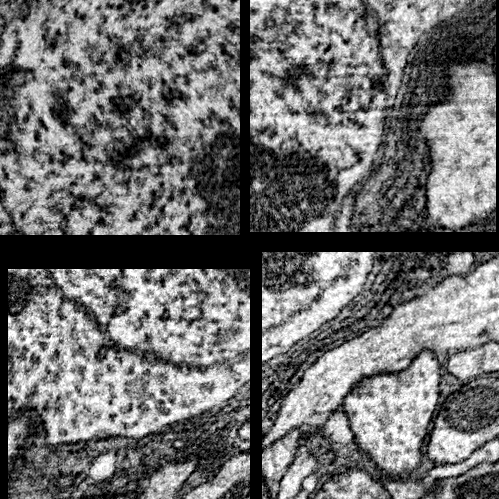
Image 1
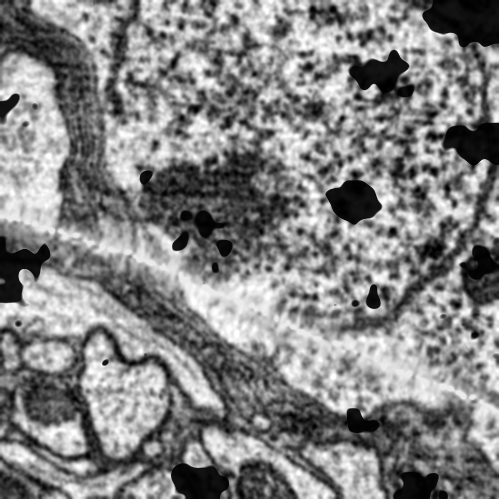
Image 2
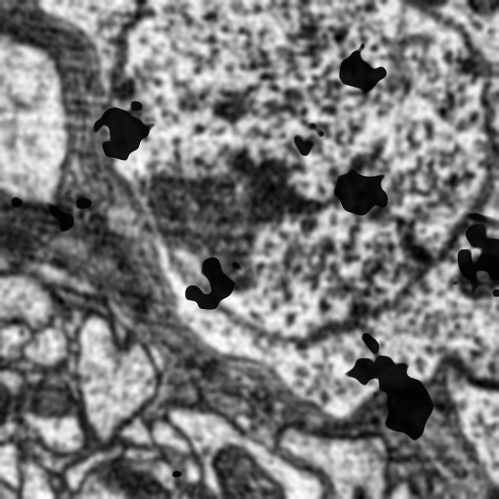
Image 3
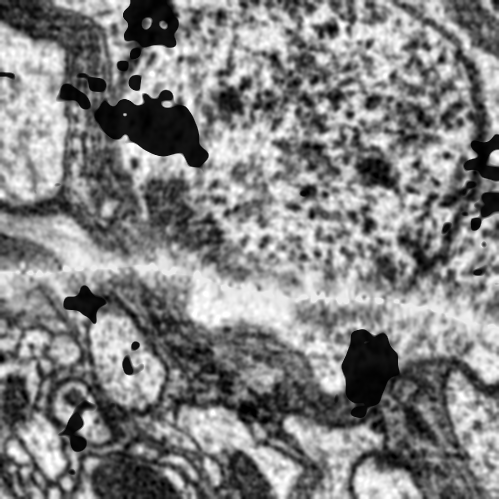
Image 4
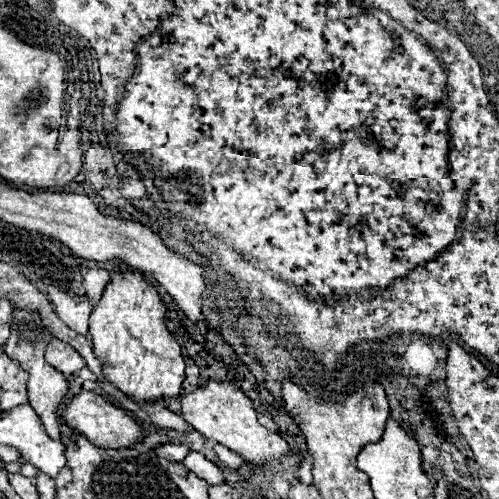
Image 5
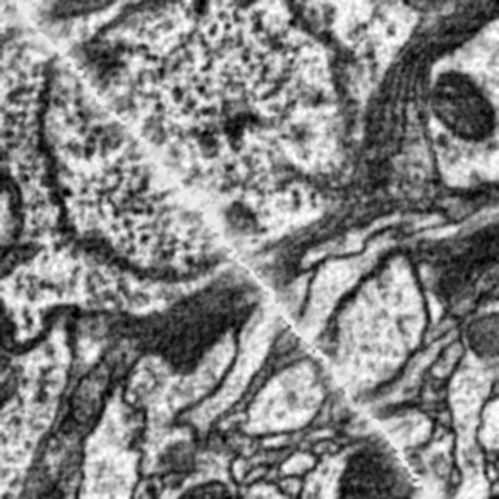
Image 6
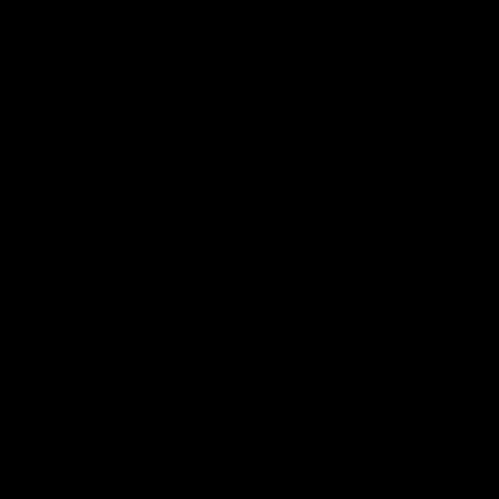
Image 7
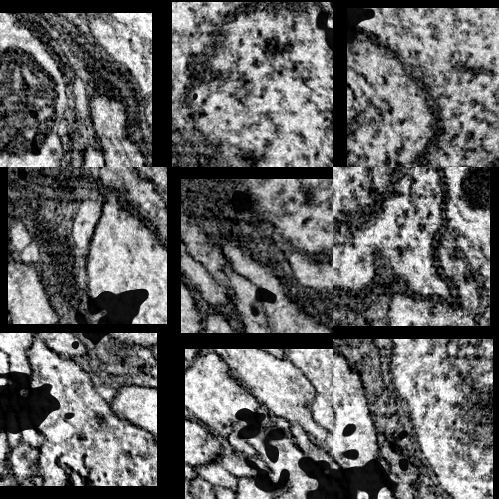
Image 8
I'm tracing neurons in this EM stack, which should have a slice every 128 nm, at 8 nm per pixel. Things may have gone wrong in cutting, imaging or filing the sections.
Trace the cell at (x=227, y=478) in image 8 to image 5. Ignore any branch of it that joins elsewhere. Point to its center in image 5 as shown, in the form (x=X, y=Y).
(x=171, y=452)

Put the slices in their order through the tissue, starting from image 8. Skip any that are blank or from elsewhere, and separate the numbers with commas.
8, 6, 5, 4, 3, 2, 1

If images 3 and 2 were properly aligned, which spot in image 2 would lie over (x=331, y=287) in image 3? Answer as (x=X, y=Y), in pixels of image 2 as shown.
(x=328, y=277)

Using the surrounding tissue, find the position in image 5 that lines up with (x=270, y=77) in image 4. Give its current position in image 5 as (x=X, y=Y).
(x=258, y=85)

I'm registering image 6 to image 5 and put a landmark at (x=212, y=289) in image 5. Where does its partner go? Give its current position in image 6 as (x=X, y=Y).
(x=304, y=296)

